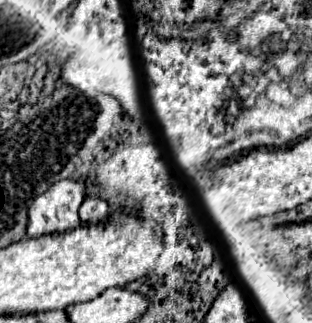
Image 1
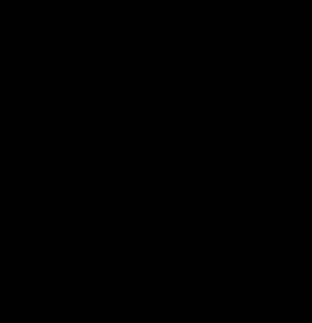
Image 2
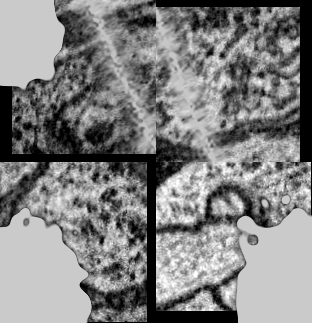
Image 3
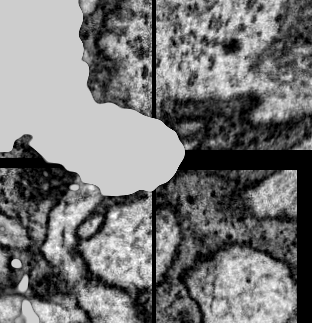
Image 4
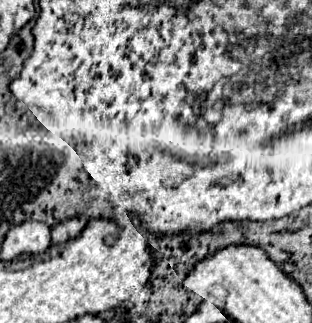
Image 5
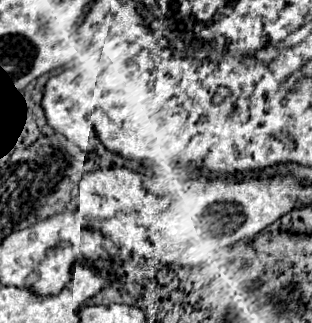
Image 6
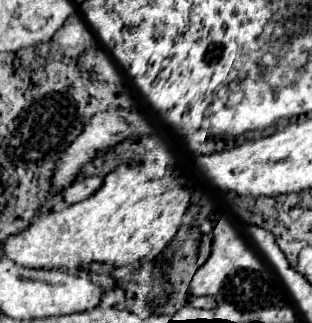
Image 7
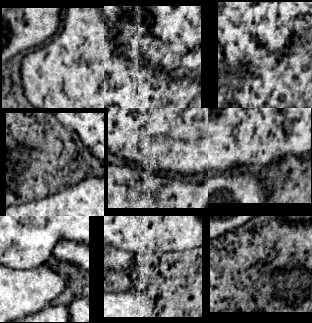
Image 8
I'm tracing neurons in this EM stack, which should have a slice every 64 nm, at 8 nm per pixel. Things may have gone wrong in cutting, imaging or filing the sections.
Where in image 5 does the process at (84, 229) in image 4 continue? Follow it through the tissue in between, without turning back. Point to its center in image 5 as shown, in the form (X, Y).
(70, 231)

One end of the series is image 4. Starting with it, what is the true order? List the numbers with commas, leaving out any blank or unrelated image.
4, 7, 5, 1, 3, 6, 8

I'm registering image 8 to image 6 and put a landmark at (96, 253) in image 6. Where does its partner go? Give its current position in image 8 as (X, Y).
(73, 248)

